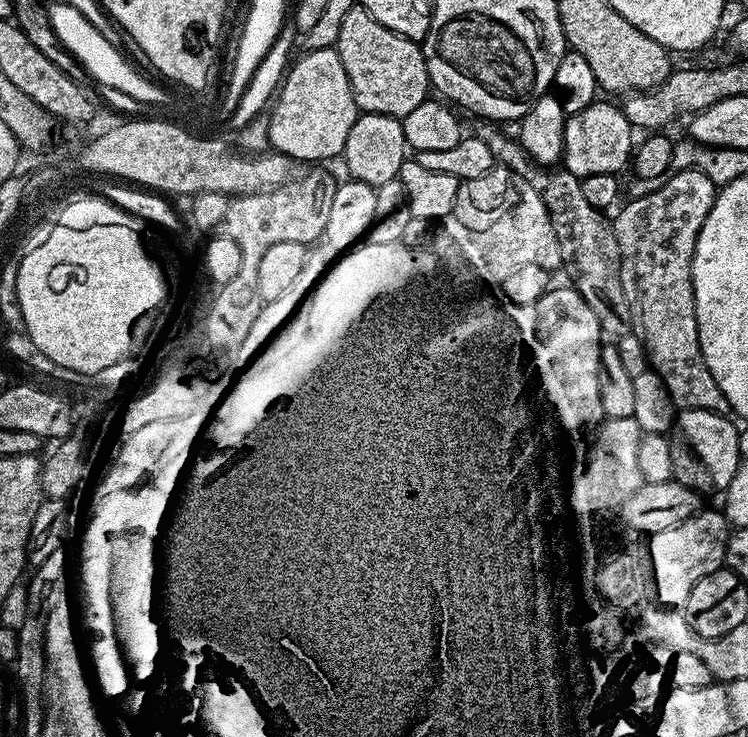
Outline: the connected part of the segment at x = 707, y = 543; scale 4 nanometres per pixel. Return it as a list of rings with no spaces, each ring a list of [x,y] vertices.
[[[701,510],[681,525],[649,535],[646,540],[646,567],[650,573],[654,600],[656,596],[655,603],[667,609],[683,609],[686,598],[690,598],[690,590],[694,590],[694,586],[698,586],[706,574],[714,574],[724,567],[729,531],[728,518],[723,511]]]

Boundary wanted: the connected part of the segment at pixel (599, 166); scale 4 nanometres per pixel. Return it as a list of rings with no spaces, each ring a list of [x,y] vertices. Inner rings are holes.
[[[603,102],[586,106],[580,112],[571,113],[565,122],[564,153],[562,157],[563,167],[581,178],[590,174],[623,173],[623,168],[627,164],[629,166],[634,156],[634,140],[632,144],[632,135],[634,135],[634,129],[632,123],[626,118],[623,107],[616,105],[615,108],[614,105],[603,104]]]

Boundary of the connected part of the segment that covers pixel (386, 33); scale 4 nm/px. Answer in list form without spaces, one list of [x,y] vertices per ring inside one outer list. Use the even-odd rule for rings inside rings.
[[[354,7],[350,10],[350,14],[346,14],[346,18],[342,18],[342,30],[338,30],[334,47],[336,53],[342,58],[342,66],[350,82],[352,97],[361,113],[373,112],[403,118],[429,95],[430,81],[423,47],[417,41],[382,26],[382,22],[378,22],[366,9]]]

